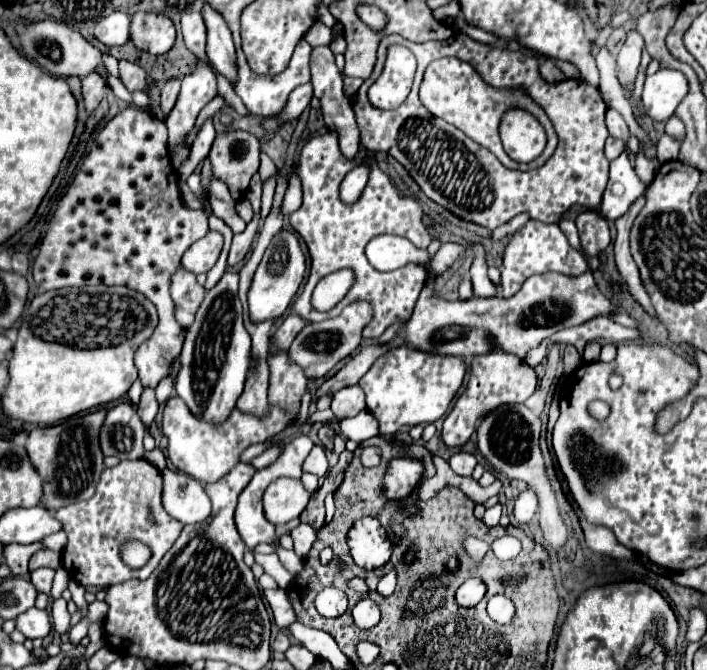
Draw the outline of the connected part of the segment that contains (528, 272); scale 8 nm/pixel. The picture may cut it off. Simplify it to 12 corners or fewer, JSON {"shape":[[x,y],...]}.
{"shape":[[527,221],[503,251],[501,295],[535,273],[583,275],[555,225]]}

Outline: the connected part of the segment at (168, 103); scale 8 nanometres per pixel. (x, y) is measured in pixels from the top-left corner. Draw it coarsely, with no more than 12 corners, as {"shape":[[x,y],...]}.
{"shape":[[179,81],[161,89],[161,111],[165,117],[175,107]]}

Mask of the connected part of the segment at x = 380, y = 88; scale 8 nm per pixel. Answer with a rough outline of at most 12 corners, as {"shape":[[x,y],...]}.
{"shape":[[389,45],[369,89],[371,105],[399,107],[411,91],[415,55]]}

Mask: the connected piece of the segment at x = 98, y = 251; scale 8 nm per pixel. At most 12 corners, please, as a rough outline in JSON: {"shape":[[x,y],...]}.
{"shape":[[139,107],[89,143],[39,241],[39,293],[125,285],[185,333],[169,295],[207,215],[183,205],[165,123]]}

